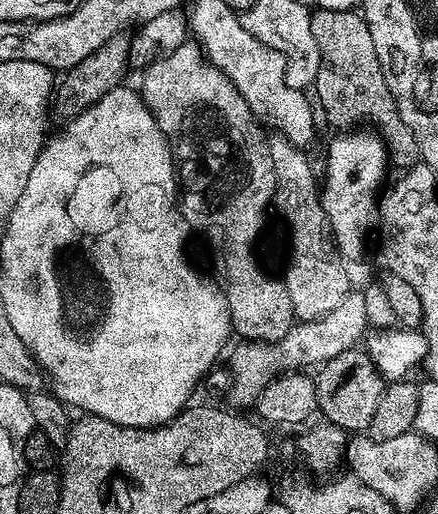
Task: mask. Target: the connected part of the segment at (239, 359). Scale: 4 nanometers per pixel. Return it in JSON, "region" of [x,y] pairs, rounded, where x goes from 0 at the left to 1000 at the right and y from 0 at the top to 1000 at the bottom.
{"region":[[[801,564],[785,588],[767,595],[767,603],[758,603],[728,623],[671,628],[658,650],[648,650],[648,658],[639,658],[626,669],[546,667],[546,677],[525,693],[525,716],[521,714],[521,765],[525,763],[527,782],[578,788],[603,755],[637,732],[664,720],[699,720],[705,708],[733,712],[747,700],[767,696],[781,683],[811,675],[820,667],[815,661],[824,663],[840,646],[826,574],[824,566]]]}

